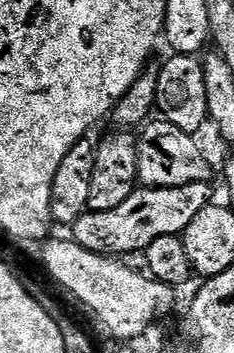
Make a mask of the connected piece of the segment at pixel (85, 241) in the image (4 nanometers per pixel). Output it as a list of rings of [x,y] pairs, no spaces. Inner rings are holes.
[[[190,182],[177,188],[137,187],[130,198],[126,198],[122,206],[114,206],[114,210],[85,212],[76,224],[71,225],[71,239],[100,256],[120,258],[125,255],[123,252],[143,253],[144,248],[154,242],[154,238],[183,234],[186,226],[190,226],[190,222],[194,222],[194,218],[198,218],[198,214],[202,214],[202,210],[213,203],[212,186],[208,182]]]

